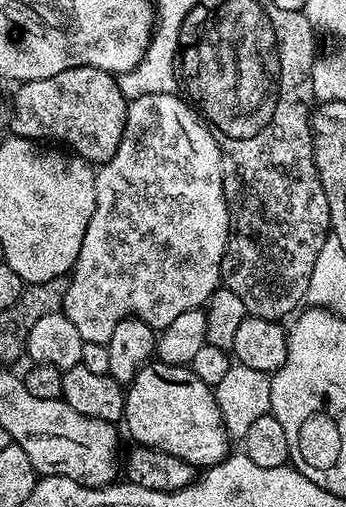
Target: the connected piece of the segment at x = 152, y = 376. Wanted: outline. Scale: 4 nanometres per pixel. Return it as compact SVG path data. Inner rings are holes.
M159 360L149 361L148 365L143 366L134 380L127 383L122 422L128 425L133 443L178 456L178 460L186 460L197 468L216 466L230 453L228 429L224 427L222 412L216 403L215 389L202 384L202 380L198 380L188 366L171 366Z

